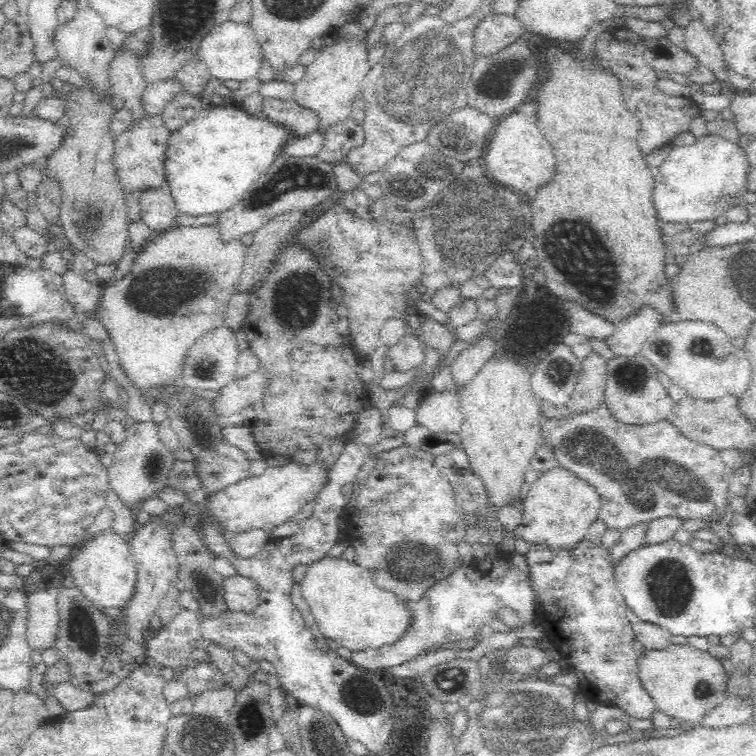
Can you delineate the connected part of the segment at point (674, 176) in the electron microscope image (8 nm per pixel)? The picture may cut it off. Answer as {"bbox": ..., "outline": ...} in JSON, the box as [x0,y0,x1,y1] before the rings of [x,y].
{"bbox":[653,132,750,222],"outline":[[[721,132],[702,136],[690,146],[668,149],[668,158],[655,176],[653,201],[664,222],[716,220],[732,206],[742,204],[747,192],[750,154],[739,142],[731,142]]]}

